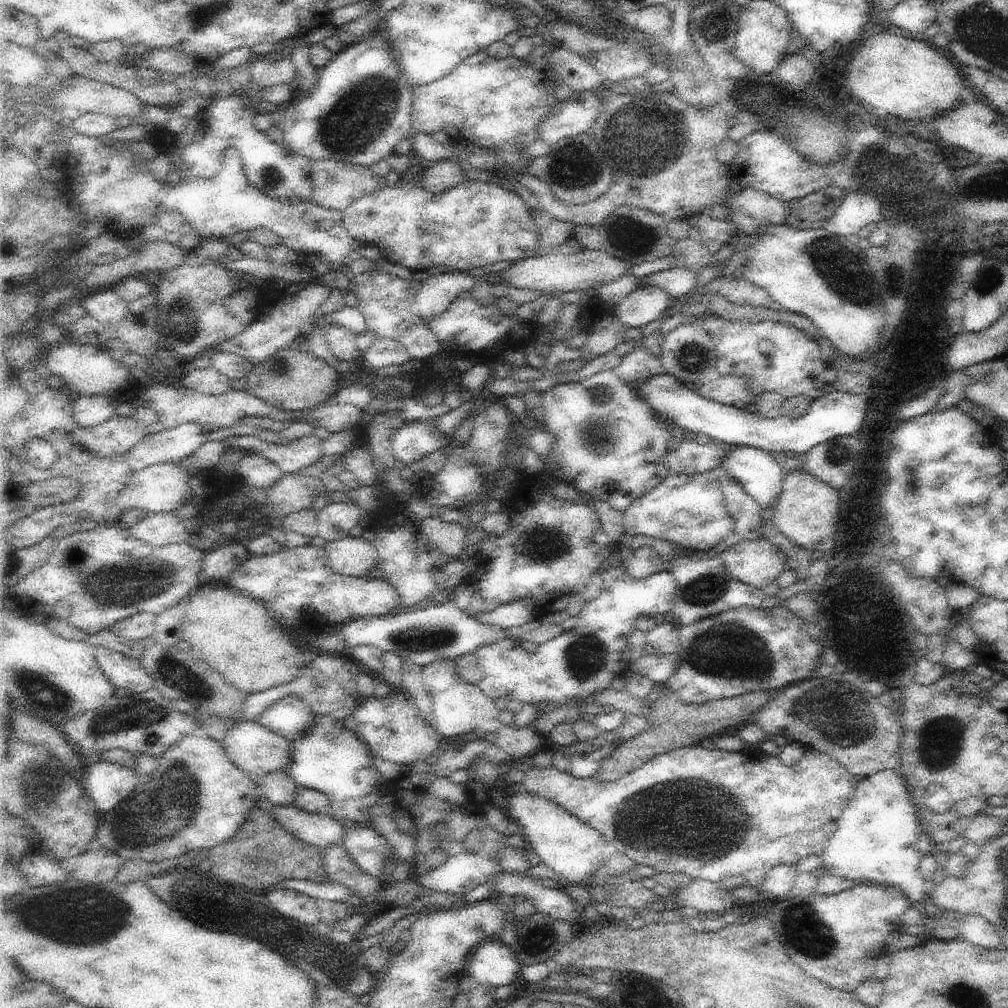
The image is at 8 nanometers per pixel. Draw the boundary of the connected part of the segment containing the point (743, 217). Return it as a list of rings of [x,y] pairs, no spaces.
[[[744,187],[738,194],[732,197],[730,205],[730,220],[734,221],[740,230],[741,236],[760,234],[760,230],[768,227],[771,232],[770,225],[784,225],[790,212],[789,204],[786,201],[774,198],[771,194],[752,187]]]

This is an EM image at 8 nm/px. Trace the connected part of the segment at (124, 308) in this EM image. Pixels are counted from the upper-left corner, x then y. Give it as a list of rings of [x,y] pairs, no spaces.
[[[113,287],[88,295],[78,304],[101,323],[123,321],[128,312],[128,303],[116,294]]]

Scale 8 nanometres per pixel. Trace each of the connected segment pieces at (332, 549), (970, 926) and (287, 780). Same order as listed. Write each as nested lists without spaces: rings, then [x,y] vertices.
[[[351,535],[330,541],[323,548],[330,566],[341,575],[365,577],[377,566],[377,550],[372,543]]]
[[[964,915],[955,926],[960,932],[959,936],[968,939],[972,944],[985,949],[1006,948],[1000,934],[980,915]]]
[[[274,771],[266,775],[258,785],[260,794],[275,805],[291,805],[297,788],[296,781],[288,776],[287,771]]]

